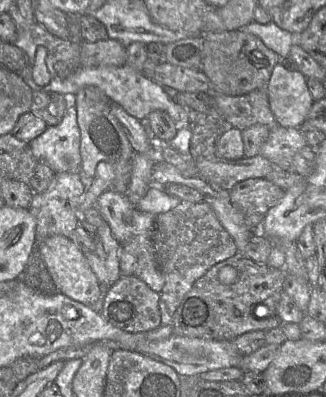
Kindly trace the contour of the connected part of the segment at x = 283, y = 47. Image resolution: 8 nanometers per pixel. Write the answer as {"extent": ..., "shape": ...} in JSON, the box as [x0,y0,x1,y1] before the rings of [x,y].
{"extent":[239,20,296,59],"shape":[[[253,20],[239,30],[253,34],[261,39],[280,59],[289,56],[291,47],[296,39],[294,34],[279,28],[272,21],[267,24],[260,24]]]}

